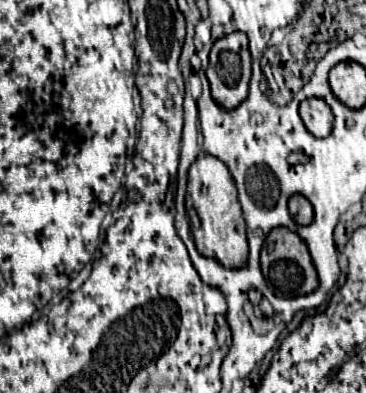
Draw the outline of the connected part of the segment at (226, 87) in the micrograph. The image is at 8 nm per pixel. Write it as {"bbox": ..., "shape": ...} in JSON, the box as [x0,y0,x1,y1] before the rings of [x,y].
{"bbox":[207,31,251,109],"shape":[[[239,31],[215,41],[213,51],[209,55],[207,79],[211,83],[211,95],[223,109],[239,107],[249,95],[249,79],[251,79],[251,55],[247,49],[247,37]]]}

